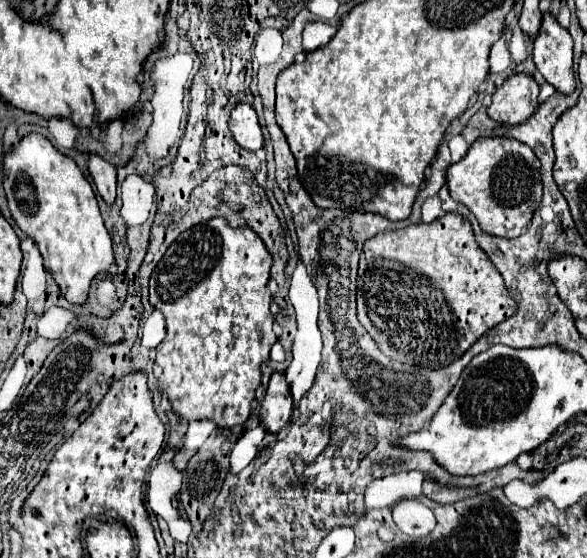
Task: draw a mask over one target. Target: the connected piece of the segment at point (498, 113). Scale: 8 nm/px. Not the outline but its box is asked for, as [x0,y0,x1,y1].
[487,73,539,125]

